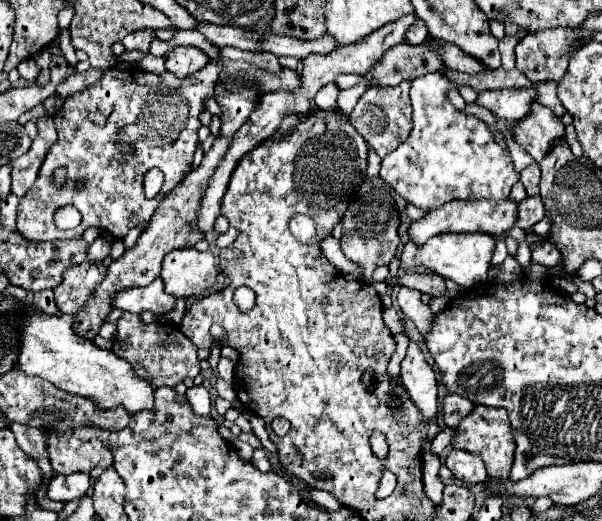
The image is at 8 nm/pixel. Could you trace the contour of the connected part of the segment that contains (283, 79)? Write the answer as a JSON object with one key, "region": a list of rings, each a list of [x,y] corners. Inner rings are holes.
{"region":[[[215,58],[209,60],[193,76],[177,78],[173,80],[173,84],[169,84],[165,76],[157,76],[151,72],[143,72],[143,70],[121,72],[117,68],[111,68],[101,76],[101,80],[97,80],[89,88],[71,94],[53,116],[59,138],[55,146],[51,146],[33,188],[27,192],[27,196],[21,198],[21,206],[17,206],[17,230],[21,230],[21,236],[33,242],[65,240],[65,238],[79,238],[85,228],[97,226],[101,230],[107,230],[115,238],[123,238],[131,226],[149,222],[159,202],[175,188],[177,182],[183,180],[183,176],[189,174],[193,154],[199,146],[199,136],[197,136],[197,130],[201,126],[199,115],[207,110],[204,105],[205,100],[215,98],[213,88],[217,86],[217,80],[225,80],[225,76],[229,76],[229,80],[237,80],[237,76],[241,76],[241,80],[257,80],[257,88],[261,88],[261,94],[277,92],[277,90],[293,92],[293,88],[297,88],[299,84],[299,74],[289,68],[281,70],[281,74],[271,74],[251,64],[241,64],[227,58]],[[165,90],[177,91],[189,102],[189,118],[181,136],[167,146],[155,146],[155,142],[151,140],[143,140],[127,134],[125,128],[128,124],[139,120],[142,106]],[[59,164],[65,164],[67,174],[65,174],[65,184],[61,188],[55,188],[53,174],[59,168]],[[151,168],[161,168],[161,172],[165,174],[165,184],[161,192],[149,200],[145,198],[143,192],[143,176]],[[77,178],[87,180],[85,190],[75,188]],[[67,204],[75,206],[83,214],[83,222],[75,230],[61,232],[53,224],[53,214],[57,208]]]}

